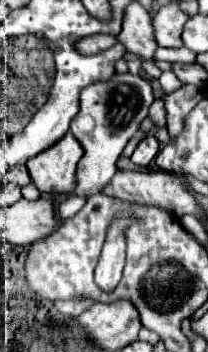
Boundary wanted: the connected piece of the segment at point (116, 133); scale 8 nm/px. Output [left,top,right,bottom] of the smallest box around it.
[70,75,152,195]

